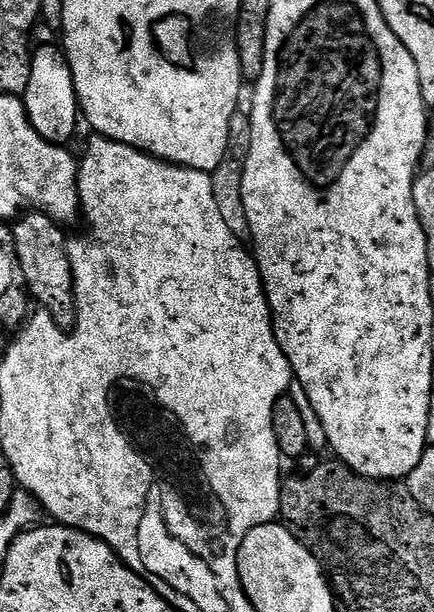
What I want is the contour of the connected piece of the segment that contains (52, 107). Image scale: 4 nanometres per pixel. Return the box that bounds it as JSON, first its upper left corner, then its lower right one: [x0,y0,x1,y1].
[23,45,79,146]

